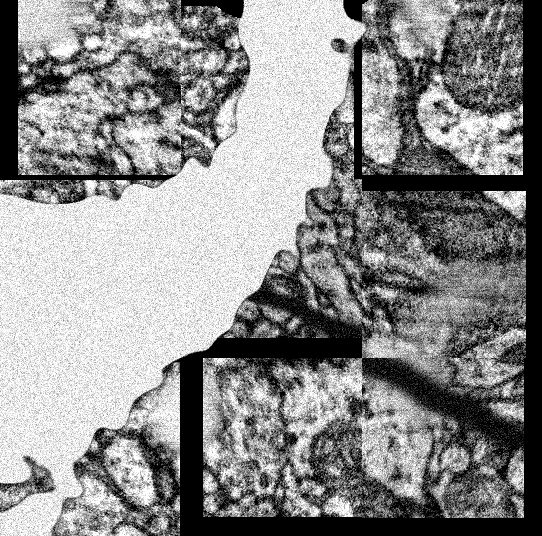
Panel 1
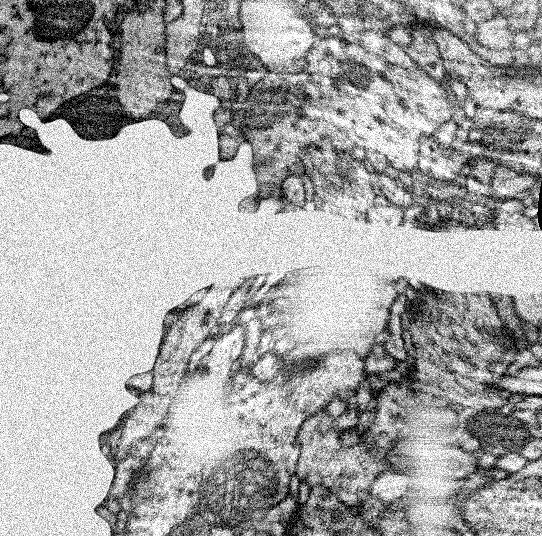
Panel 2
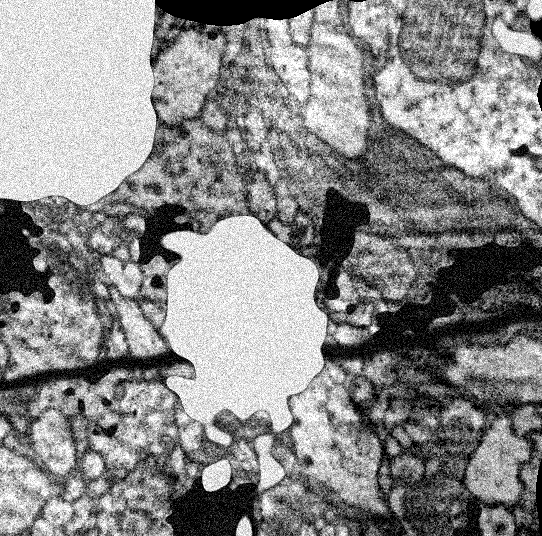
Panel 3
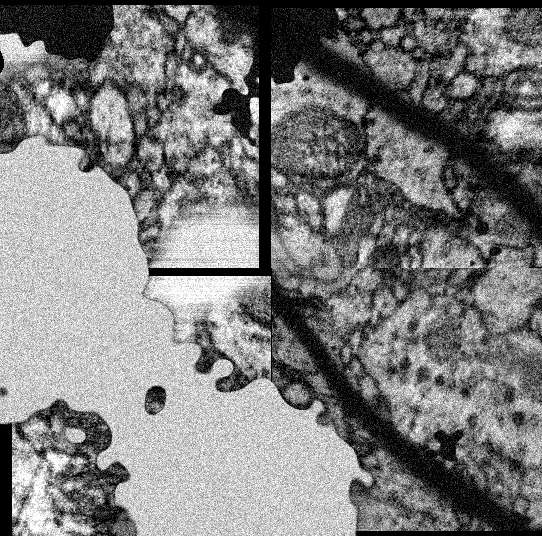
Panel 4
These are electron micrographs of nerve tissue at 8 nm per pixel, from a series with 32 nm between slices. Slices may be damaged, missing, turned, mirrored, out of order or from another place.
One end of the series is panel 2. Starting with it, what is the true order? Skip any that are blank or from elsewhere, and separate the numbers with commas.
2, 4, 3, 1

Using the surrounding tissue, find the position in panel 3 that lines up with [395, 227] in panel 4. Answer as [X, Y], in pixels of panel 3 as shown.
[337, 527]

